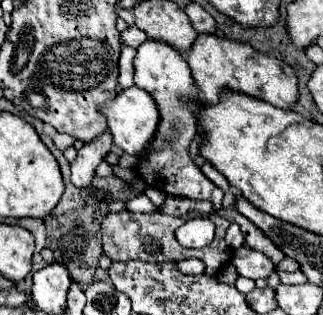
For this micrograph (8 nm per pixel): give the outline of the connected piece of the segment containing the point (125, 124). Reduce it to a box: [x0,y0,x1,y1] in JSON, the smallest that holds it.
[101,86,159,156]

